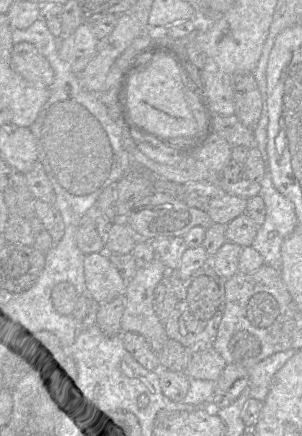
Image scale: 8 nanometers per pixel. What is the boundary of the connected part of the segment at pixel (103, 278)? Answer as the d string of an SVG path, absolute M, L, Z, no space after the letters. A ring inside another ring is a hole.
M106 252L85 255L83 267L86 286L99 305L124 294L127 281L111 263Z

